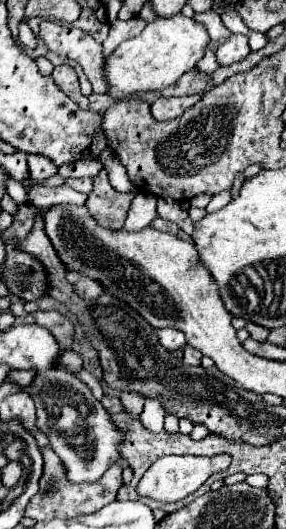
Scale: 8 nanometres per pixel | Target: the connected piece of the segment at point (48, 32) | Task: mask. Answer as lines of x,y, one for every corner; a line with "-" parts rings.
42,21
40,23
40,39
44,45
56,53
56,55
66,55
68,59
76,59
88,81
90,81
93,93
103,94
108,87
106,73
102,69
102,45
90,39
80,29
74,29
70,25
58,25
52,21

